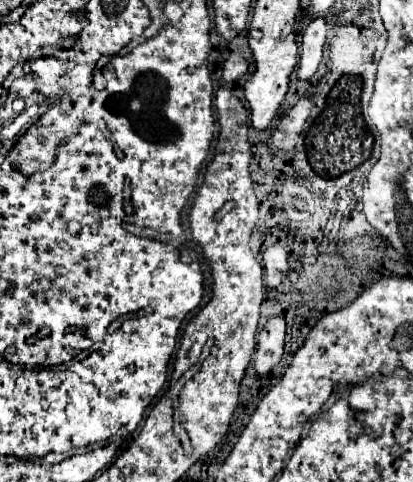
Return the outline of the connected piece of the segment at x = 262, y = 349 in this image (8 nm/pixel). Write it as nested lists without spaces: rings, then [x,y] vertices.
[[[271,317],[267,325],[259,333],[257,349],[255,349],[255,373],[259,377],[269,375],[283,357],[285,347],[285,319]]]

